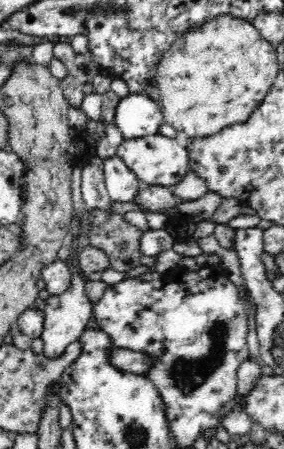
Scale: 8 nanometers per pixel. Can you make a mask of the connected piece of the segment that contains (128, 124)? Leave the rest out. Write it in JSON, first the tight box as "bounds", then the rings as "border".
{"bounds":[114,92,164,140],"border":[[[129,92],[118,104],[114,123],[125,140],[157,135],[164,123],[159,101],[145,92]]]}

